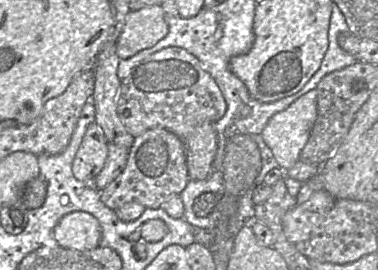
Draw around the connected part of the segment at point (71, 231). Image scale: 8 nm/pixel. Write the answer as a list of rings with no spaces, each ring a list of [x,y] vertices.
[[[75,211],[63,216],[54,228],[53,235],[60,247],[91,250],[99,246],[101,226],[89,213]]]

